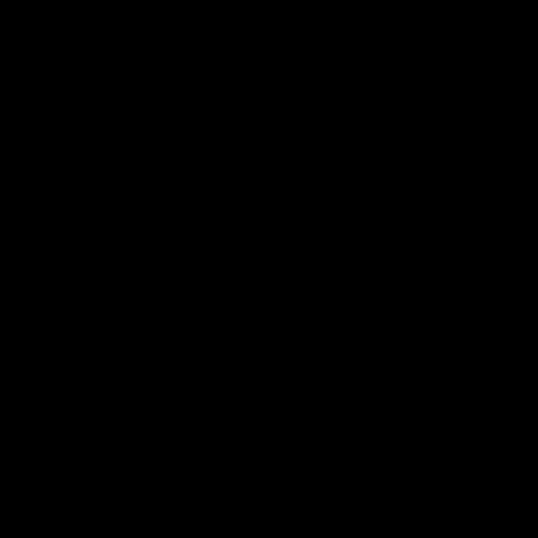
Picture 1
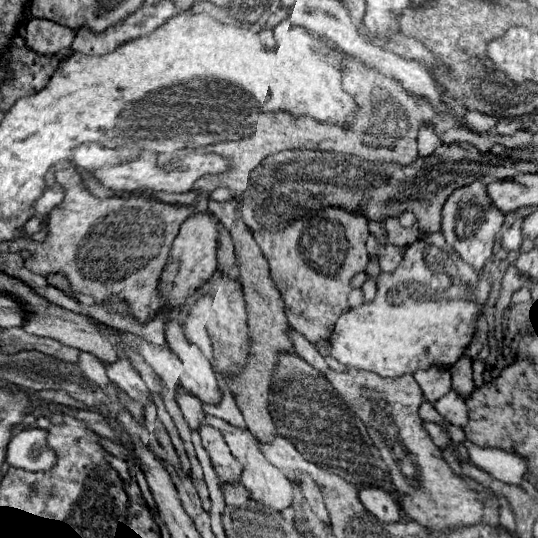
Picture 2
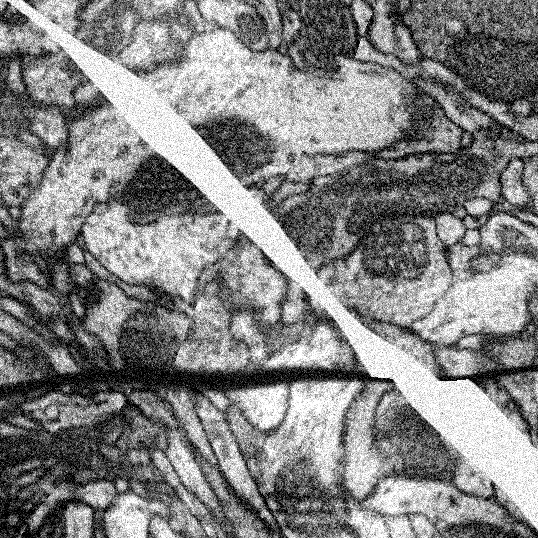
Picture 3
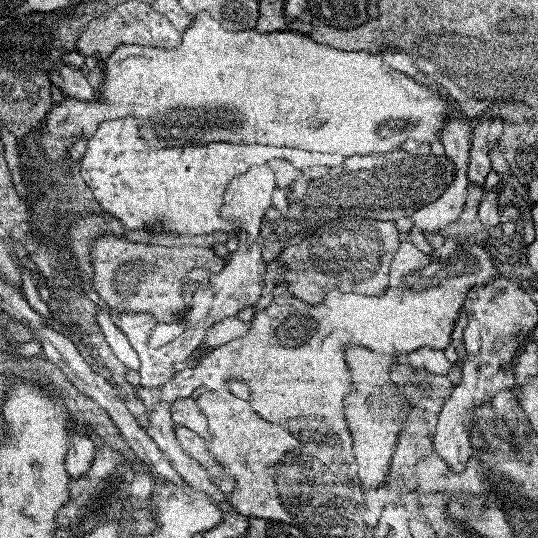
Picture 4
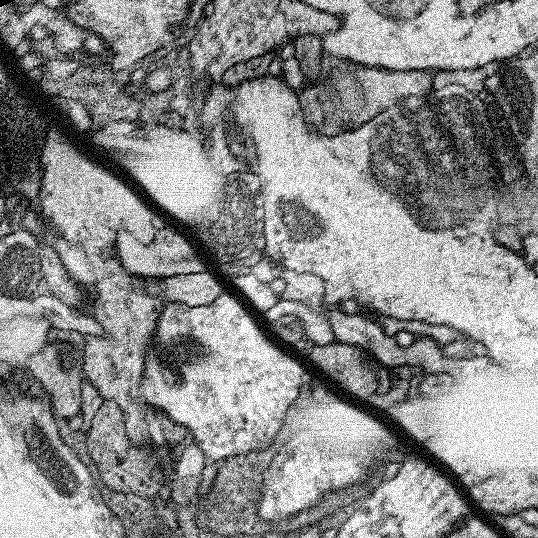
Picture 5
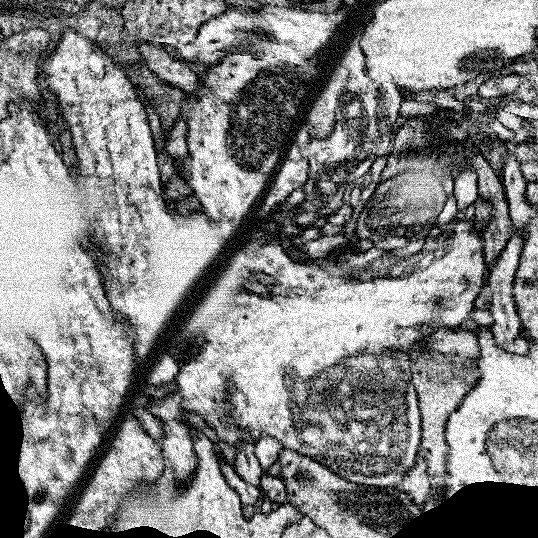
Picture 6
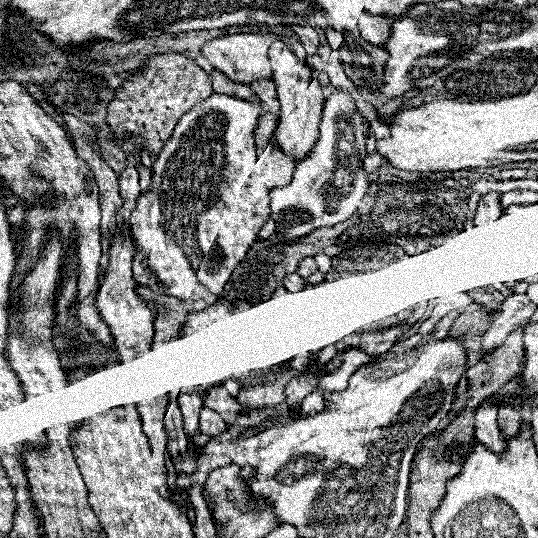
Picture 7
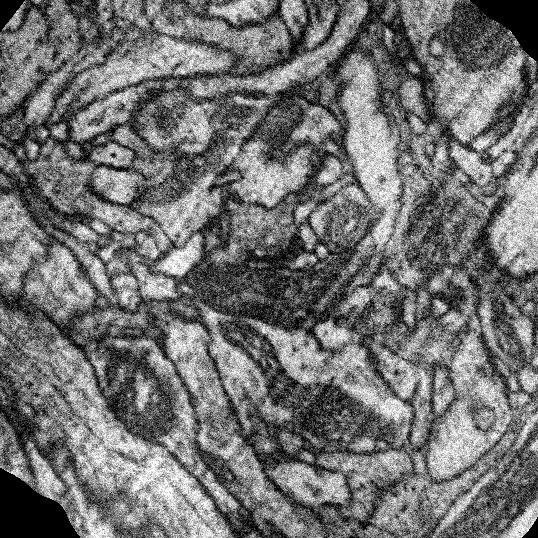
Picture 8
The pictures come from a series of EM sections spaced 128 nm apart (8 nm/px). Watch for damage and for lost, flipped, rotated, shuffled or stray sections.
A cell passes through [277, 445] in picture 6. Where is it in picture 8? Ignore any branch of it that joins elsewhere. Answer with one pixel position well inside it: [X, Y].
[116, 155]

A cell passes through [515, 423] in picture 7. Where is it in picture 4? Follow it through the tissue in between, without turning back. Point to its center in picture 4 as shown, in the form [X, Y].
[426, 392]

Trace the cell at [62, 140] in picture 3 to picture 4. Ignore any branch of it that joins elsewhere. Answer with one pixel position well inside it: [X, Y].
[72, 83]

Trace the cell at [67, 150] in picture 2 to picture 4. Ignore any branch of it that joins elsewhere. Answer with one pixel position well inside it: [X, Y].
[282, 90]

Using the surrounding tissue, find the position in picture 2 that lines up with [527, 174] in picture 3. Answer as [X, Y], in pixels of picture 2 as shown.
[477, 194]

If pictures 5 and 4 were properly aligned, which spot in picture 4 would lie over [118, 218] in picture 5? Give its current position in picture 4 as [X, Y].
[358, 120]

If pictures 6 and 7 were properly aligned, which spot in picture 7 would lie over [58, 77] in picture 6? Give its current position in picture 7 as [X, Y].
[2, 153]

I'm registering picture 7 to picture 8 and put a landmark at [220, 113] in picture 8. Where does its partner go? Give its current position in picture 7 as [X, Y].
[388, 462]

